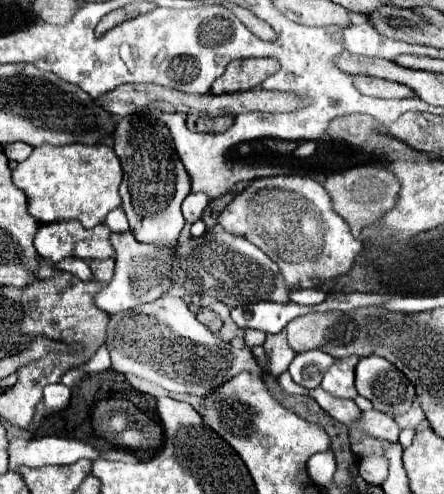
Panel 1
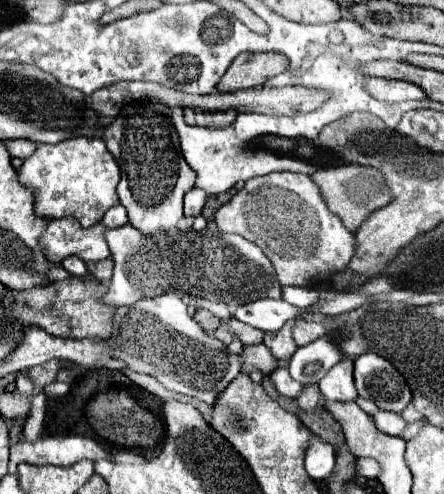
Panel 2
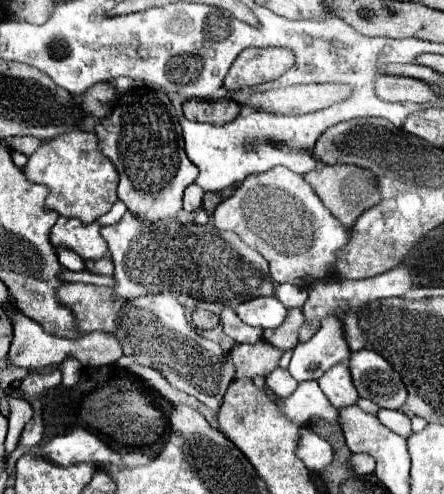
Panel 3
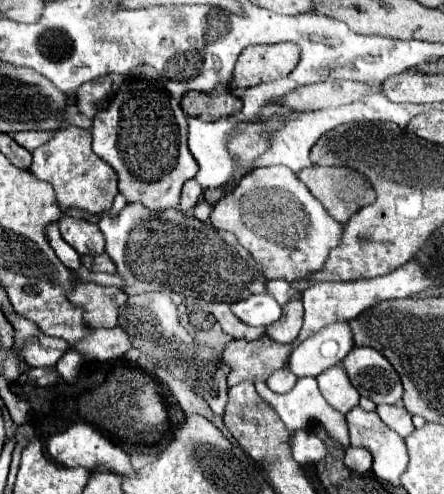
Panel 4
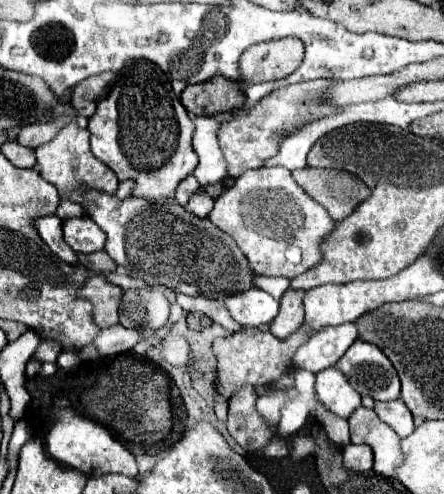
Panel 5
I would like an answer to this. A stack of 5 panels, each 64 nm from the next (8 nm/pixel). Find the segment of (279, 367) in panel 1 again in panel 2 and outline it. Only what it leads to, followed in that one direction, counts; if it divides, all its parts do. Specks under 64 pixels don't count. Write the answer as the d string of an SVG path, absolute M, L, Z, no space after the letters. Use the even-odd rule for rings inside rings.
M290 320L288 324L284 324L284 328L280 328L280 332L266 332L264 336L264 344L270 348L270 352L282 360L282 358L290 358L296 352L296 342L292 340L292 324L296 324L296 320Z

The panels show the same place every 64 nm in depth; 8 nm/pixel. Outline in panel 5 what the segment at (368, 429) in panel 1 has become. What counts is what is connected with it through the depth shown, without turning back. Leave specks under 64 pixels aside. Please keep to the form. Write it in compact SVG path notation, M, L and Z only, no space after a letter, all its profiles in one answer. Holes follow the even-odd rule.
M398 398L398 400L388 400L388 402L376 402L374 406L376 414L380 416L380 420L384 420L388 426L392 426L396 430L396 434L400 438L406 438L414 432L414 420L412 420L412 412L408 410L408 406Z

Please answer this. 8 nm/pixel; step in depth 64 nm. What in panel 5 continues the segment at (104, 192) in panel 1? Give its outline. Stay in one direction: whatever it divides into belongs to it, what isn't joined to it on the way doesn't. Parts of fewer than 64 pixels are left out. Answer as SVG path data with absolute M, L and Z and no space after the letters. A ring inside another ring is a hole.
M76 122L64 126L54 140L36 148L36 158L38 158L38 166L40 166L40 176L44 180L48 180L50 184L54 184L62 198L68 198L72 202L80 202L82 200L82 196L78 192L80 186L102 190L108 194L116 194L116 188L118 188L116 174L104 162L100 162L100 160L96 160L96 156L92 156L90 132L78 128Z

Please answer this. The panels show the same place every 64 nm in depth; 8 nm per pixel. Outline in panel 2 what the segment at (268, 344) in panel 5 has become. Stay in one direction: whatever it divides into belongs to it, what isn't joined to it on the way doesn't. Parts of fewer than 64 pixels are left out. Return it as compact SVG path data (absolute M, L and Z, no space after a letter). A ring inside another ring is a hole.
M254 344L254 346L244 346L242 350L242 360L244 360L244 368L242 374L250 374L254 370L260 370L262 374L270 374L272 370L276 370L276 358L272 356L272 352L268 352L268 348L264 344Z

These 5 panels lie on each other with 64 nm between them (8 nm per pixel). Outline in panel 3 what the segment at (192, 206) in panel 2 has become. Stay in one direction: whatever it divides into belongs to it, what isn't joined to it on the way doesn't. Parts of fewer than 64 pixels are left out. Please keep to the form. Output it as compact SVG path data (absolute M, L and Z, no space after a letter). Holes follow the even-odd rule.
M190 184L184 190L184 210L186 212L194 212L202 206L202 198L204 198L204 190L198 184Z

